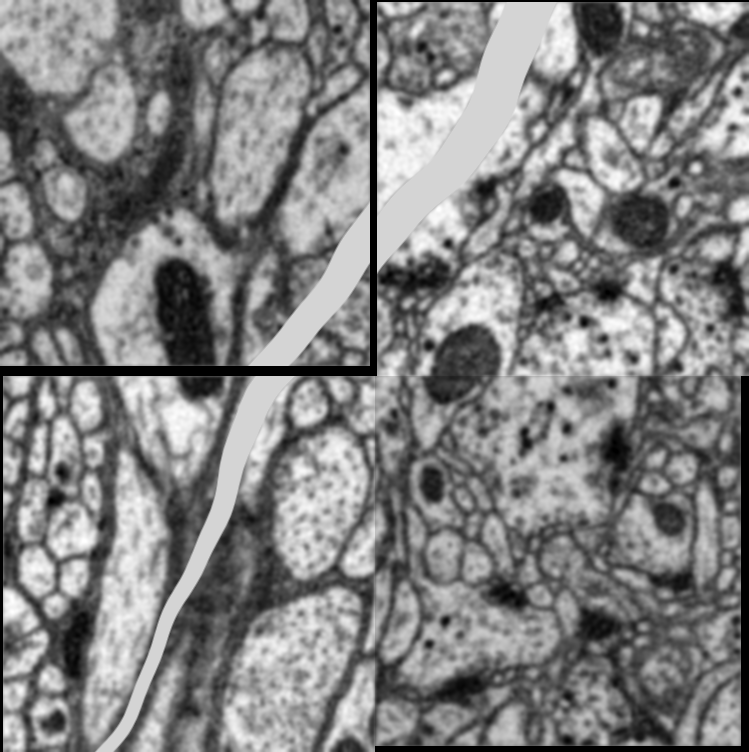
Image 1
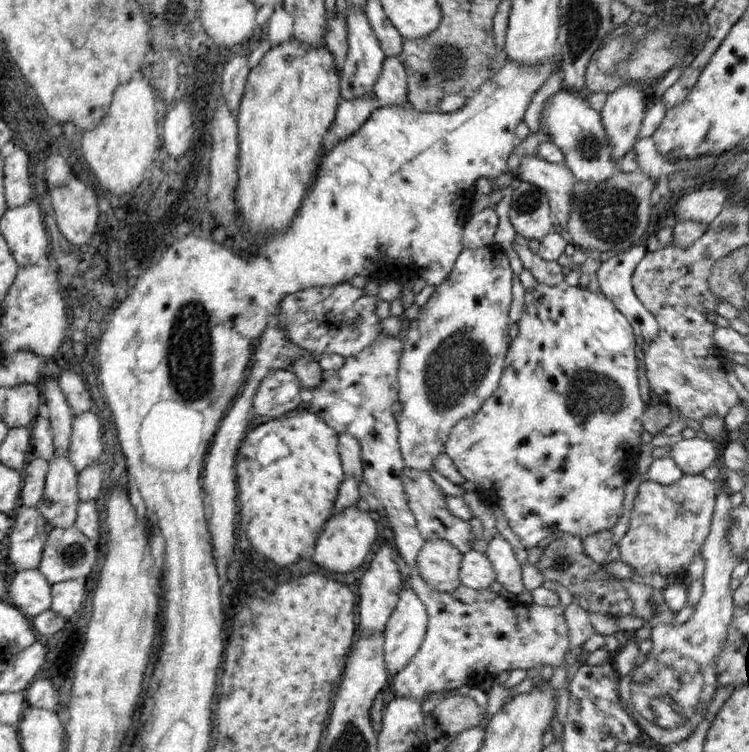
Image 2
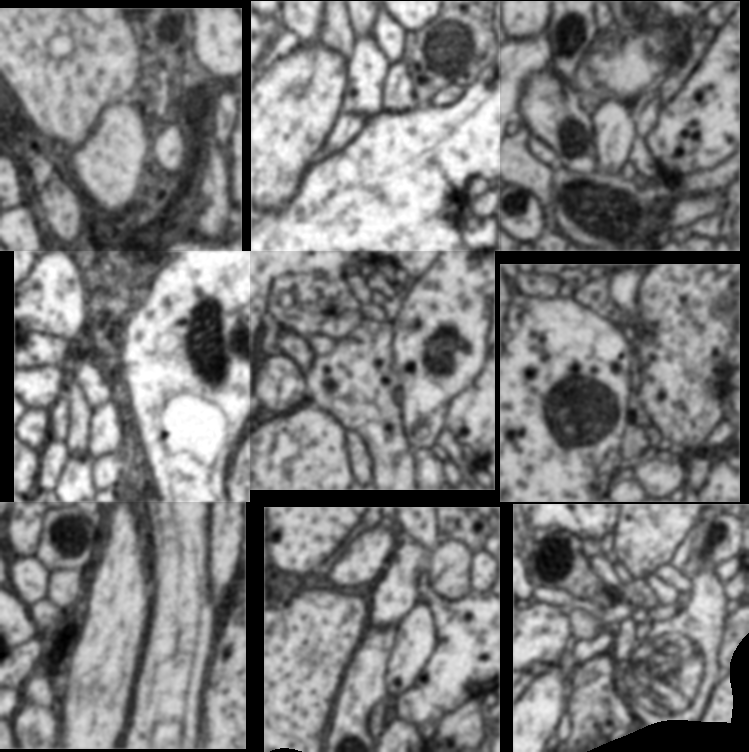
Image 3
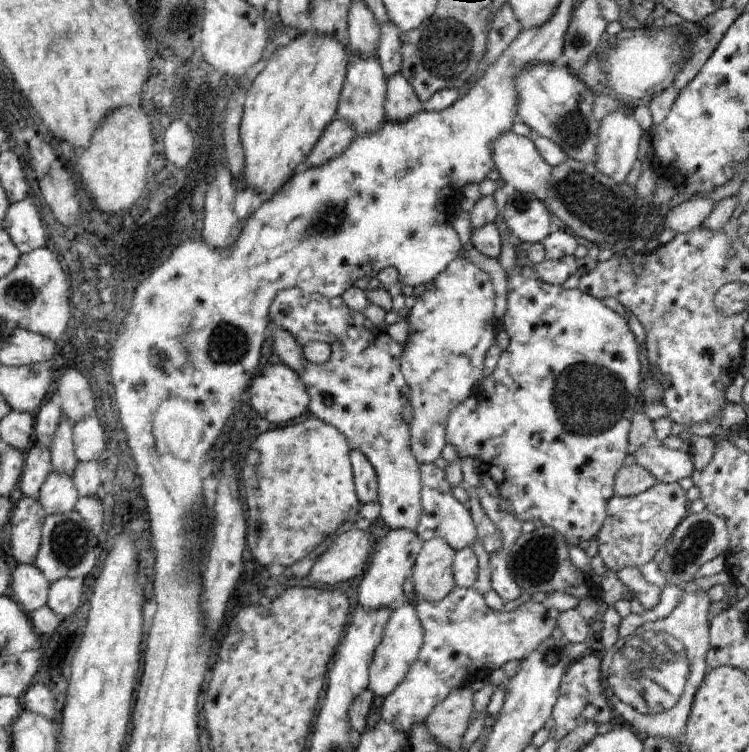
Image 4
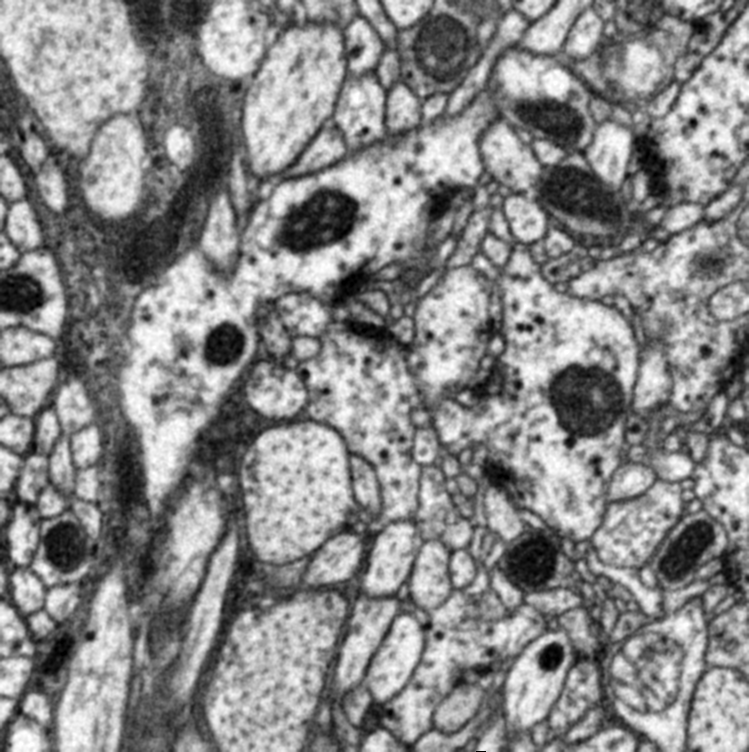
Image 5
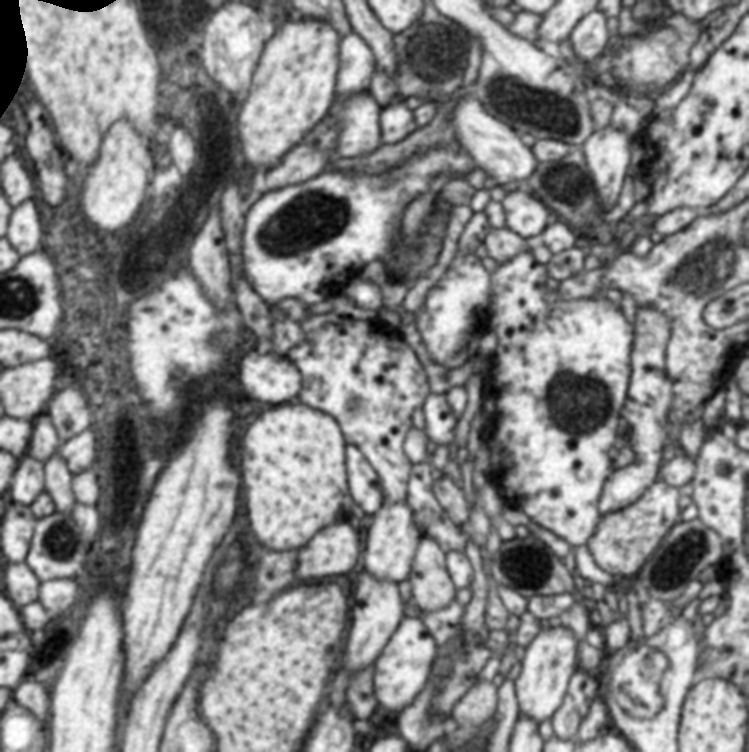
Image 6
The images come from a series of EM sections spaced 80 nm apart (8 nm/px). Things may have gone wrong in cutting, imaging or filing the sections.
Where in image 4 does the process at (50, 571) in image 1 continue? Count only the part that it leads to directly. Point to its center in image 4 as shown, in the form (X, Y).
(30, 587)

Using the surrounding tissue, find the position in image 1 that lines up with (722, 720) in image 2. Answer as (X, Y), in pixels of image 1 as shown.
(718, 703)

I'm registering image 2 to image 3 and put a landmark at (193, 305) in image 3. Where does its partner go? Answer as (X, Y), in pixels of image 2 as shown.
(174, 317)

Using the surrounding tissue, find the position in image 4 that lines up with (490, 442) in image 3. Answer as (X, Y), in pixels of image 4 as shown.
(495, 454)

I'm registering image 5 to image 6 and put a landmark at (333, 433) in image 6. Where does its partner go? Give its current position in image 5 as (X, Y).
(337, 449)

